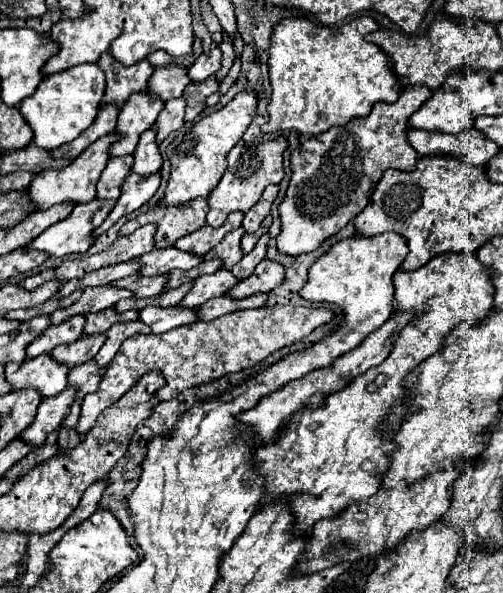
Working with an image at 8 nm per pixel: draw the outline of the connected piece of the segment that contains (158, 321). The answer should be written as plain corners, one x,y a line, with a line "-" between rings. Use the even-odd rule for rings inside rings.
147,306
139,312
139,318
153,330
153,334
163,334
163,332
169,332
173,328
179,328
197,320
195,310
179,308
179,306
171,306
171,308

